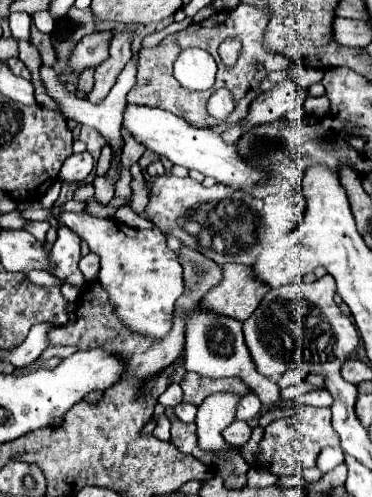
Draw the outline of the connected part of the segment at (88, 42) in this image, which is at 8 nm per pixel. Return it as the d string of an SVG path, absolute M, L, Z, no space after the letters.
M96 32L84 36L70 58L70 68L74 72L82 72L86 68L94 68L108 58L108 46L112 40L112 32Z

